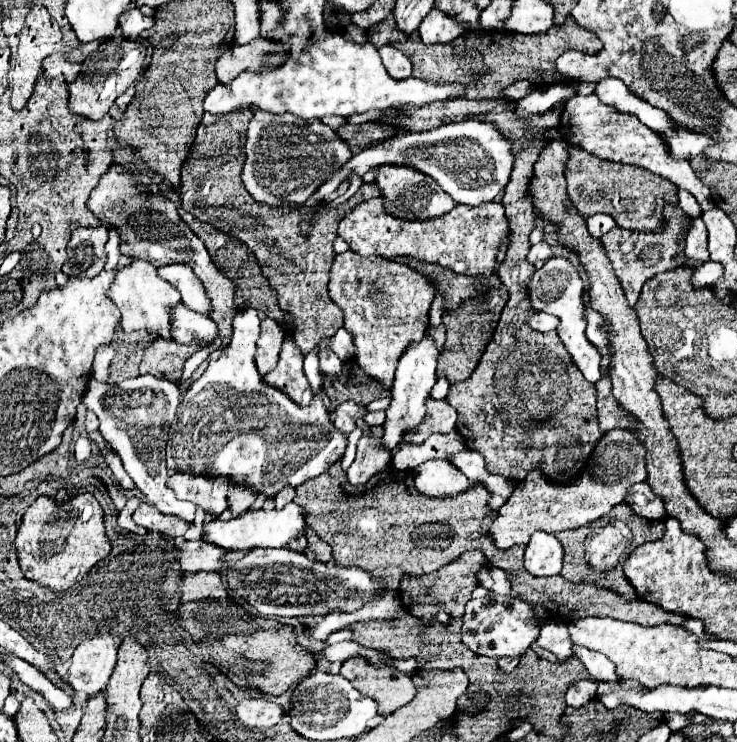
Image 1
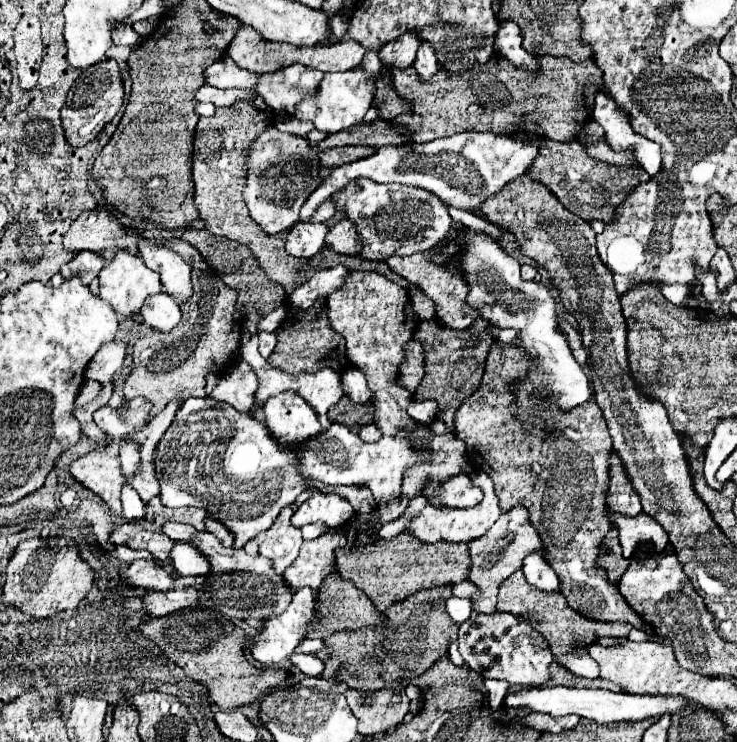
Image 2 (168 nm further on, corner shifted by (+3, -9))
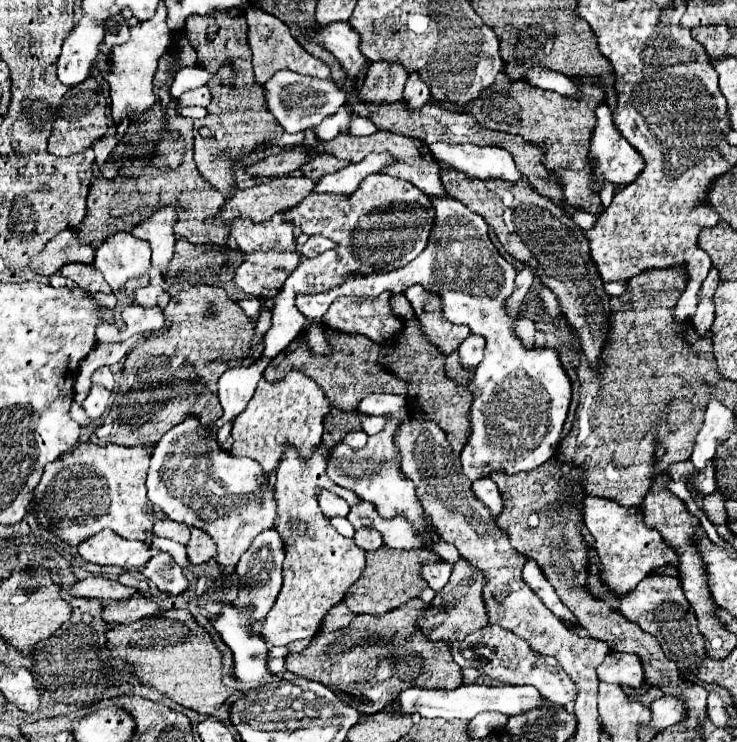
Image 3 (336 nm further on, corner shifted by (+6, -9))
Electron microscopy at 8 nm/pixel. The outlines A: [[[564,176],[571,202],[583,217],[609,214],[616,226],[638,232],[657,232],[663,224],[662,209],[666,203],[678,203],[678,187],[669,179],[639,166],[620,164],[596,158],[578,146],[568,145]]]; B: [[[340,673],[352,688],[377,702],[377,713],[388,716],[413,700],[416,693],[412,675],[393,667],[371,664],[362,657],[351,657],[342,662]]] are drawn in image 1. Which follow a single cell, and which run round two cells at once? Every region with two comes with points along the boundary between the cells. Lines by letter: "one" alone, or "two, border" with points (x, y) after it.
A: one
B: one

